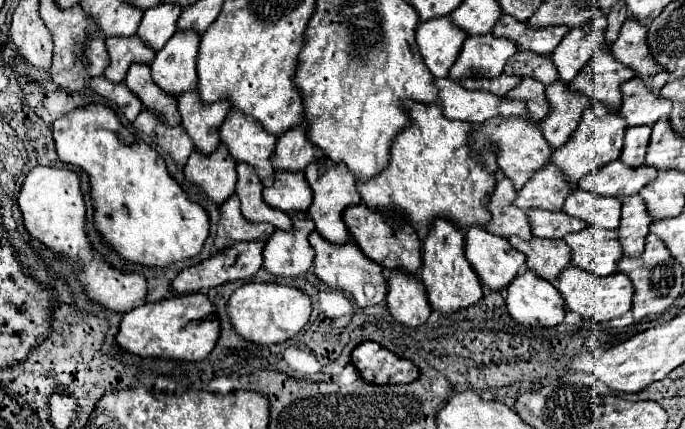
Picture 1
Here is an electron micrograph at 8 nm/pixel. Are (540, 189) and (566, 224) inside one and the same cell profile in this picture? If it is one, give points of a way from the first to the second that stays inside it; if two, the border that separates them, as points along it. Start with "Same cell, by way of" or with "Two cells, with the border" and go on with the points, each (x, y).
Two cells, with the border (525, 210), (533, 208), (553, 212), (560, 212), (562, 210)

